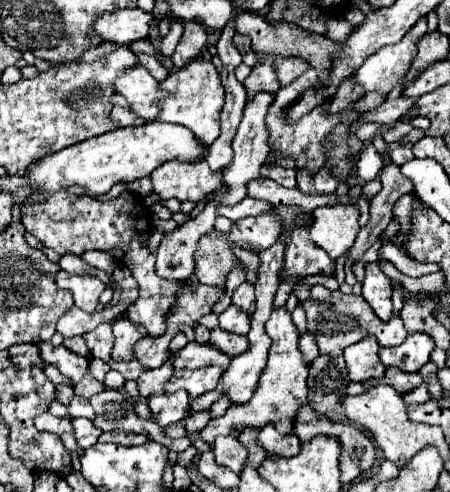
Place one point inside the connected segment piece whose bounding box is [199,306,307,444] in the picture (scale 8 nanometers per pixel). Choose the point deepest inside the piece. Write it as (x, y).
(282, 388)

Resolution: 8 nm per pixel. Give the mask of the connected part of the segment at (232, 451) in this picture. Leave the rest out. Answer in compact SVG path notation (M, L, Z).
M237 434L233 436L219 436L213 444L215 460L221 466L231 468L233 472L239 472L247 460L247 448L239 442Z

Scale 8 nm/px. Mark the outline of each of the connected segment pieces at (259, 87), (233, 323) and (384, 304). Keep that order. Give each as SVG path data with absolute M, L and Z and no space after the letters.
M263 56L263 60L257 66L253 66L251 74L243 82L243 86L247 90L247 100L251 100L257 92L275 94L279 90L281 84L279 84L273 62L275 62L275 56Z
M233 304L219 316L219 326L233 334L247 334L249 332L249 314L233 308Z
M379 262L365 264L365 280L363 280L363 298L369 302L373 312L387 322L391 318L391 280L383 274Z

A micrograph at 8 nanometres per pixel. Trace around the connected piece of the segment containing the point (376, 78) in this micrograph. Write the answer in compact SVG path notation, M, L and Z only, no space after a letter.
M423 16L423 18L403 36L403 40L401 40L399 44L381 48L379 52L371 54L371 56L361 64L361 68L355 72L355 76L357 76L357 82L365 86L365 96L363 96L361 104L357 104L357 108L355 108L357 112L365 112L365 110L377 108L377 106L383 102L385 94L399 82L399 78L407 74L407 70L411 68L411 62L413 62L413 58L415 58L415 54L417 54L417 42L419 42L421 36L425 36L425 32L427 32L427 18Z

